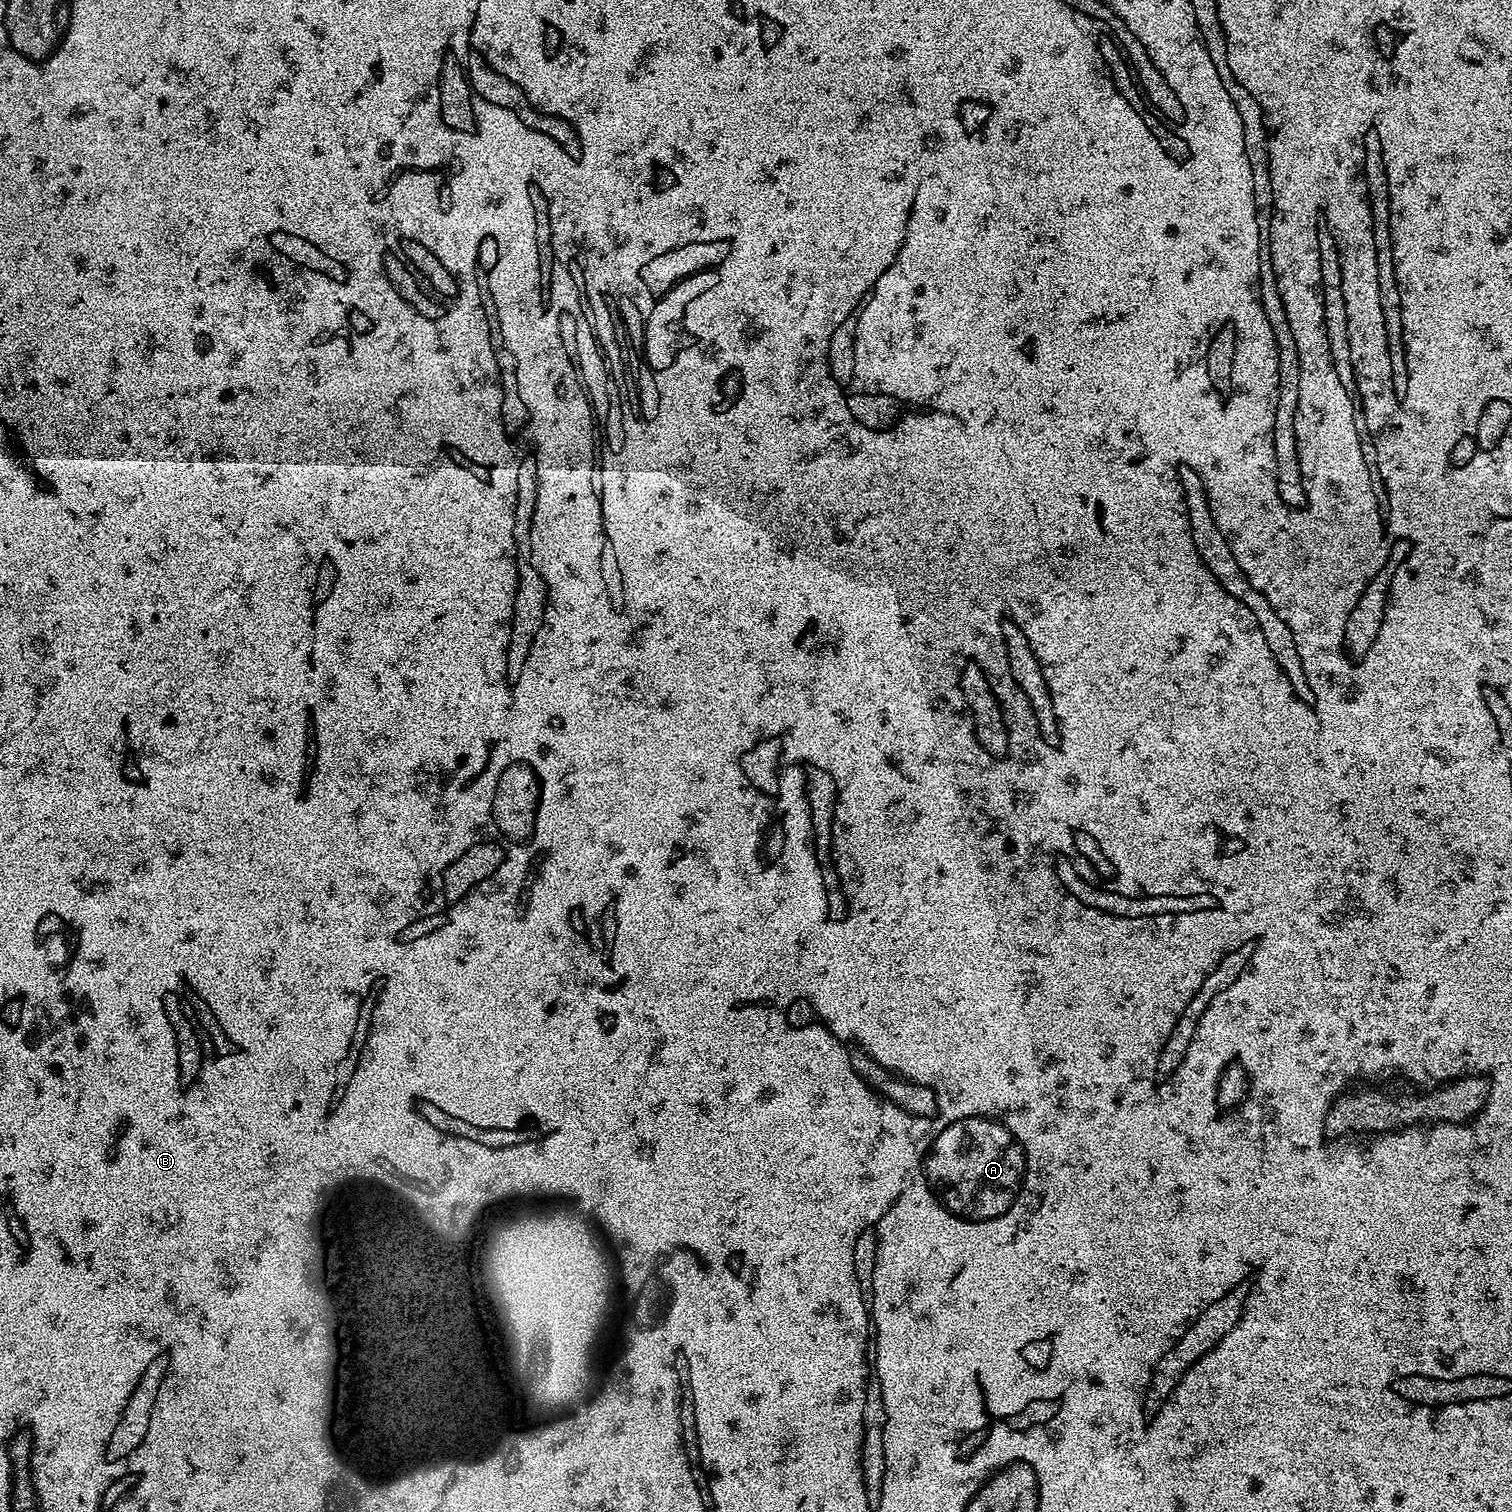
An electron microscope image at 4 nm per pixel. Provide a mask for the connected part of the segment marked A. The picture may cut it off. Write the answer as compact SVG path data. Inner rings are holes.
M967 1116L946 1126L946 1130L932 1139L932 1147L924 1158L924 1173L941 1204L953 1216L960 1216L963 1220L989 1220L995 1216L1004 1216L1006 1210L1010 1210L1024 1178L1024 1172L1020 1169L1023 1152L1016 1152L1018 1145L1012 1131L1003 1122L986 1116Z

